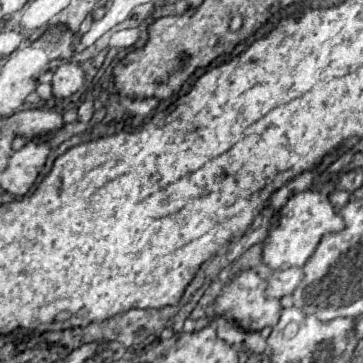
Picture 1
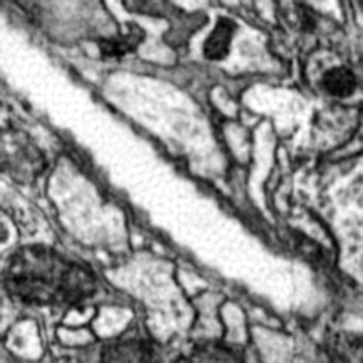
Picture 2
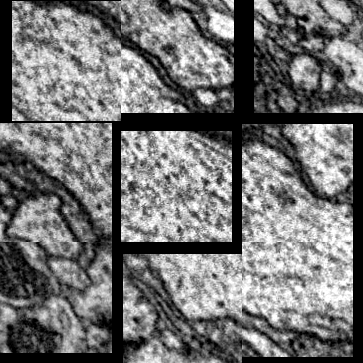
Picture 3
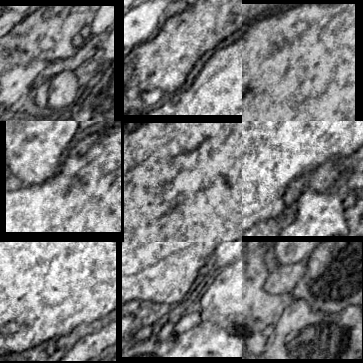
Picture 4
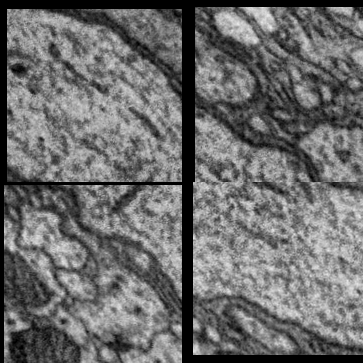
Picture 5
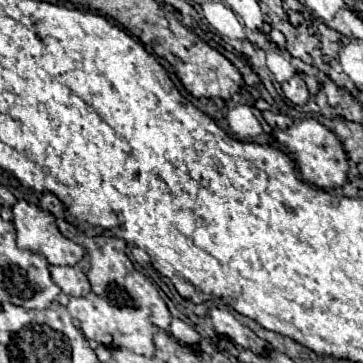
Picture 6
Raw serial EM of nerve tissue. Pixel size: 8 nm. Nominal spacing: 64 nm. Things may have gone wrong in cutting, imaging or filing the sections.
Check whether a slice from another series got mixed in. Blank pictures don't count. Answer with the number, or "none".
2

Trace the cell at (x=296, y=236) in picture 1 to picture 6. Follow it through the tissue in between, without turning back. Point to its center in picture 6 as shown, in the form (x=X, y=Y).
(x=36, y=231)

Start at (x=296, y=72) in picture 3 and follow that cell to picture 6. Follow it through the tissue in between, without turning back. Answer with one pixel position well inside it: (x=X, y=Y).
(x=295, y=90)

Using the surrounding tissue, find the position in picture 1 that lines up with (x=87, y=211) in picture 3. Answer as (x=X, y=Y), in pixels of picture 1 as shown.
(x=266, y=210)

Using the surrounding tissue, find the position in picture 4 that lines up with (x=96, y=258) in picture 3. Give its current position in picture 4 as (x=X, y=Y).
(x=255, y=264)

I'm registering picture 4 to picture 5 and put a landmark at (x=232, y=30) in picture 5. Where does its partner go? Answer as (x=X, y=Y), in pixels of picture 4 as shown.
(x=145, y=17)

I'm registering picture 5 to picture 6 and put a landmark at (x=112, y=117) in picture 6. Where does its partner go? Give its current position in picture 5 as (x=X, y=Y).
(x=119, y=126)

